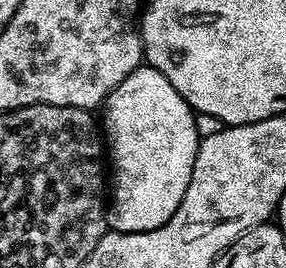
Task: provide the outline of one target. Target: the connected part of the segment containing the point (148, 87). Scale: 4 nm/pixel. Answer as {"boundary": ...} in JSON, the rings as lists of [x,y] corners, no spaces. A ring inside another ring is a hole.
{"boundary":[[[138,68],[123,79],[103,103],[103,138],[111,163],[111,197],[107,202],[107,226],[114,234],[138,234],[159,228],[175,216],[195,168],[199,122],[192,106],[175,92],[172,84],[152,68]]]}

